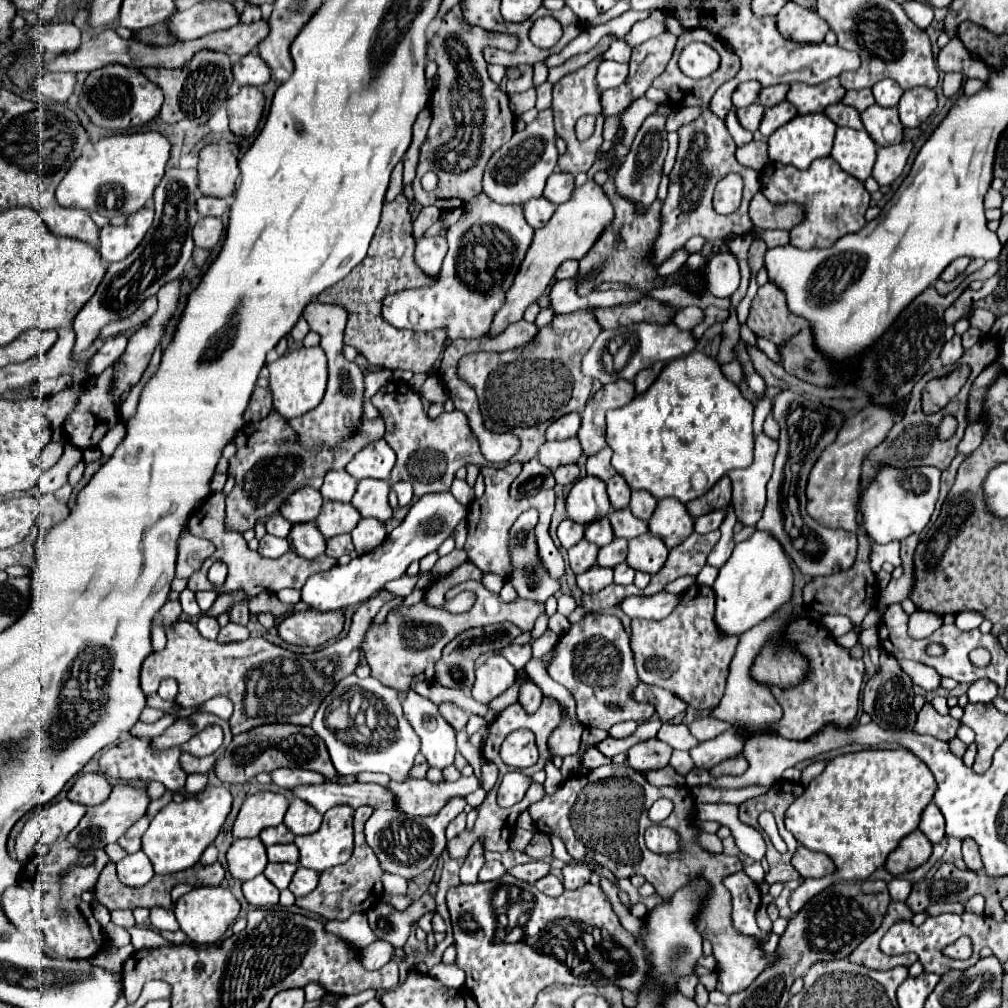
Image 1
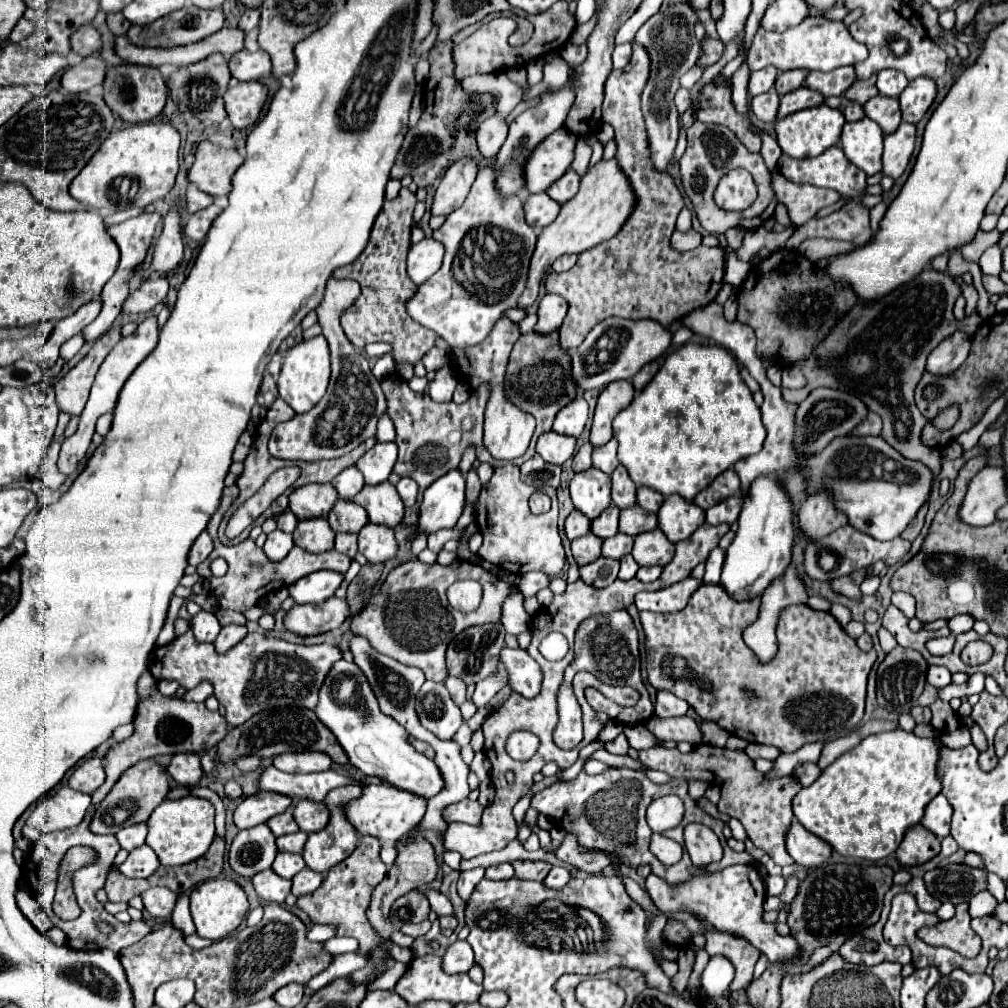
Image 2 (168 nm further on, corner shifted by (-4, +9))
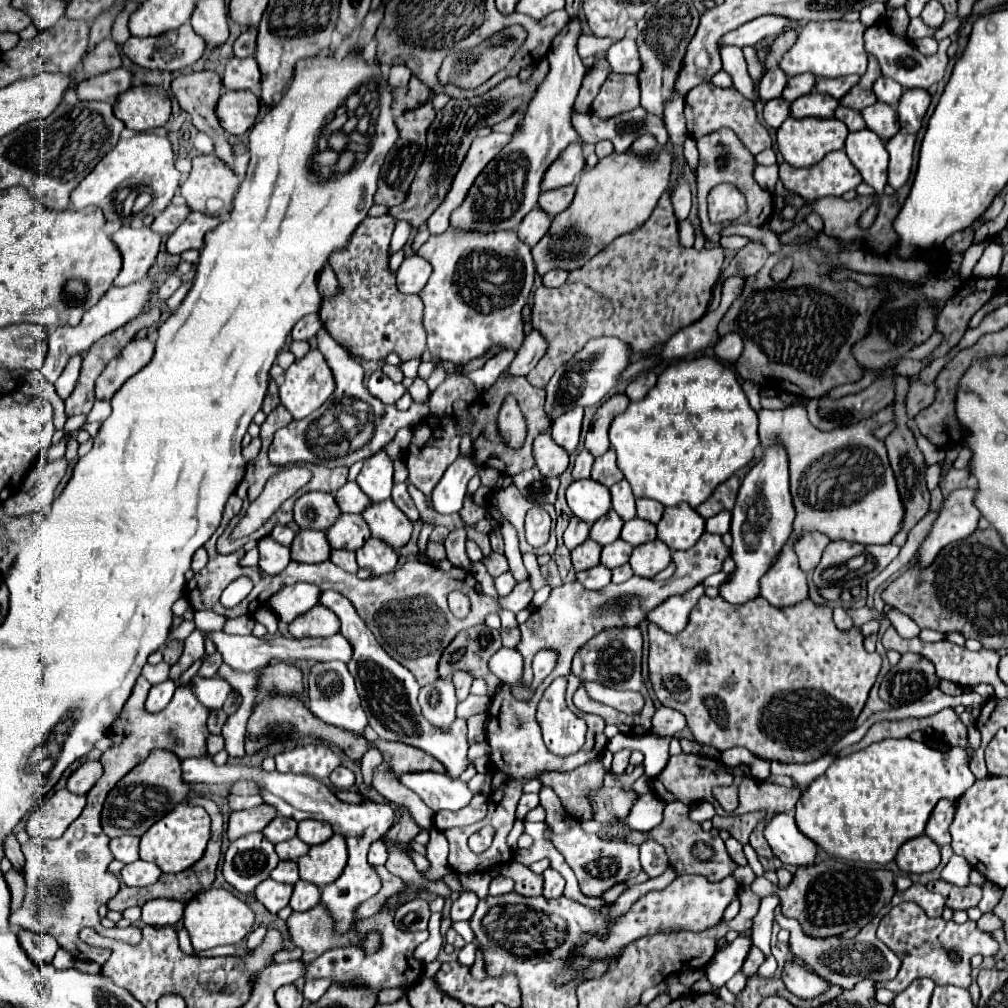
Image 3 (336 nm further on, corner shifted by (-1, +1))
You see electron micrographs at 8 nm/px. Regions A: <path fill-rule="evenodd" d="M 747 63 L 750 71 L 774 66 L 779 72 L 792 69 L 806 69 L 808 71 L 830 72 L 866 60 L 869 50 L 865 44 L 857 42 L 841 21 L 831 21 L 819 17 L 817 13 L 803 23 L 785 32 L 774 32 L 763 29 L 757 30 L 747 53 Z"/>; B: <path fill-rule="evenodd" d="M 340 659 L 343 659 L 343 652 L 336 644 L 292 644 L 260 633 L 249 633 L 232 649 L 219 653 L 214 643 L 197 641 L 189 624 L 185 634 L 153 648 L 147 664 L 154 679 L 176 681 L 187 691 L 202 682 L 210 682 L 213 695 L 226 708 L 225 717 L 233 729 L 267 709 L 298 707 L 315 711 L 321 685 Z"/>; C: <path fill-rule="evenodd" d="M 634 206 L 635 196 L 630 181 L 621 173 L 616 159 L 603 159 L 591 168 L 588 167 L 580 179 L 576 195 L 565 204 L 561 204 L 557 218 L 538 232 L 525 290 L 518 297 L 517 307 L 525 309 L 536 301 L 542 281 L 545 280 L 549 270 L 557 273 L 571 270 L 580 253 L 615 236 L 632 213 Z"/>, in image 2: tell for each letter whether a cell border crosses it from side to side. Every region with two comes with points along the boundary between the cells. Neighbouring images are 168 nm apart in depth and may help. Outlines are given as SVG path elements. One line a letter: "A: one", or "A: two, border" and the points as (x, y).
A: one
B: one
C: two, border (577, 255), (575, 253), (563, 253), (551, 264), (550, 269)

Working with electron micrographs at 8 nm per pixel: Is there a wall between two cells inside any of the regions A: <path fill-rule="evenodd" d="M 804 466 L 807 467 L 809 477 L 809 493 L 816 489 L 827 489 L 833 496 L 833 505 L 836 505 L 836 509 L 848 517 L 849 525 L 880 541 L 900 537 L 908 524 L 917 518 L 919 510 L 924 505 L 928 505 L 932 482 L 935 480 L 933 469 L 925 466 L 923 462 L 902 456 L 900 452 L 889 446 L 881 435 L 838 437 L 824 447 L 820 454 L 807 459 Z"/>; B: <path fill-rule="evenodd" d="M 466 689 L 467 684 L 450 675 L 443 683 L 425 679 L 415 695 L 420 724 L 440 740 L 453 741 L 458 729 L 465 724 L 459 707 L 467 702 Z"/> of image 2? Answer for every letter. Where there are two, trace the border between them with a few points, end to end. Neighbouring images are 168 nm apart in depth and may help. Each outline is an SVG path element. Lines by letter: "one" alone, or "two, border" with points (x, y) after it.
A: one
B: two, border (443, 682), (449, 696), (459, 706)

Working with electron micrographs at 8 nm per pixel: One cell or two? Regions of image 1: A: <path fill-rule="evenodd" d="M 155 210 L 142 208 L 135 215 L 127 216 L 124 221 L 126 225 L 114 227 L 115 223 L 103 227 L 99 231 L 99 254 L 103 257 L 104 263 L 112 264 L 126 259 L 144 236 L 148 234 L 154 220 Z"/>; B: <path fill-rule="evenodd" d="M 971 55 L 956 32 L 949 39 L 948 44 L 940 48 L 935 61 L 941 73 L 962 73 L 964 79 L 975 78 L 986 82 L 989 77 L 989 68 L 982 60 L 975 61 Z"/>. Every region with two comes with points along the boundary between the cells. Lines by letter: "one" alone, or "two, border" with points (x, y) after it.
A: one
B: one

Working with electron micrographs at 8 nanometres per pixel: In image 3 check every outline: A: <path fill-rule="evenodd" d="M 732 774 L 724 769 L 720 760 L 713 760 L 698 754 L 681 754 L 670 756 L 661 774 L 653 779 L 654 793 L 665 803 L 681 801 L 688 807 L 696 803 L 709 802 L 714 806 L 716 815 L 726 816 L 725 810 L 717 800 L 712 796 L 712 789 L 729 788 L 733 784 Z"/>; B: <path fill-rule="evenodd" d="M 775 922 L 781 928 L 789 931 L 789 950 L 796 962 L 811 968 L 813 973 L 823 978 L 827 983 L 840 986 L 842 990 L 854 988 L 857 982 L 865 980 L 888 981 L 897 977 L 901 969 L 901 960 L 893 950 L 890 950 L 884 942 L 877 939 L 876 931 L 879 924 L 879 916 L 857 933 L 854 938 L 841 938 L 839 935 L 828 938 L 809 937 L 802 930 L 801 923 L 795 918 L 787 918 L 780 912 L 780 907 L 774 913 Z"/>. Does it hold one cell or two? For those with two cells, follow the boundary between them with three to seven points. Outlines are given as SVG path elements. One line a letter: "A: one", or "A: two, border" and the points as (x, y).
A: one
B: one

